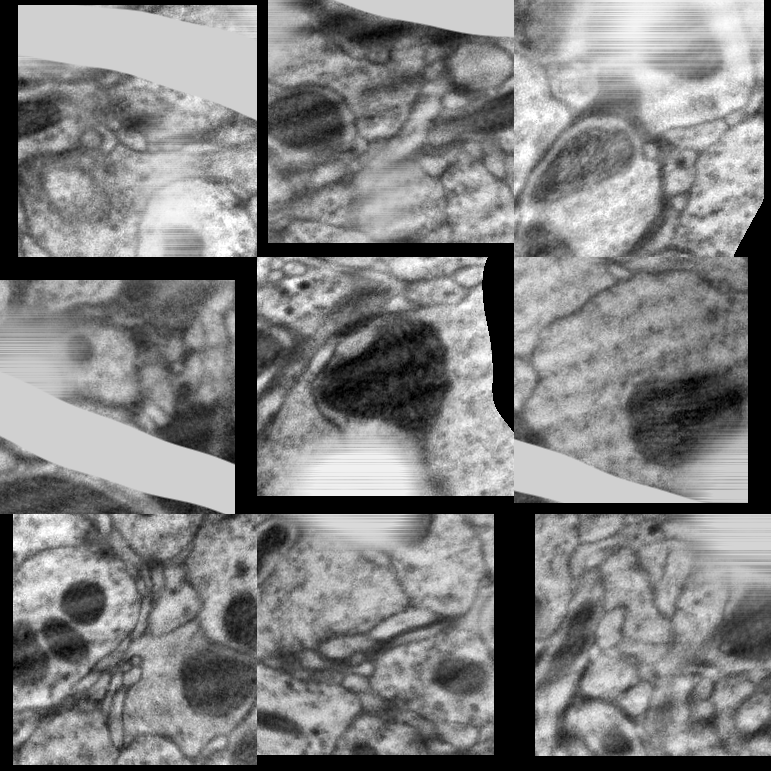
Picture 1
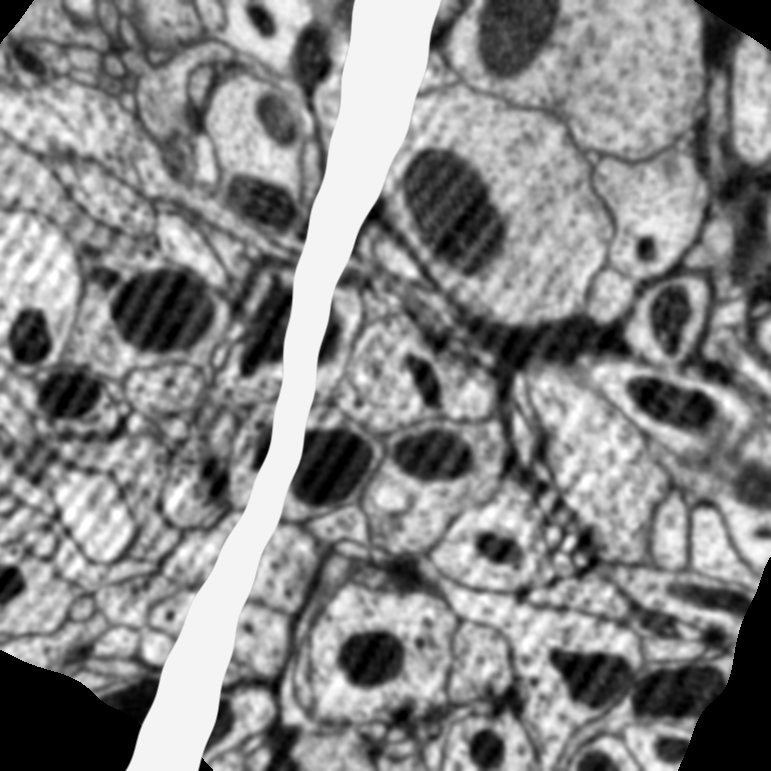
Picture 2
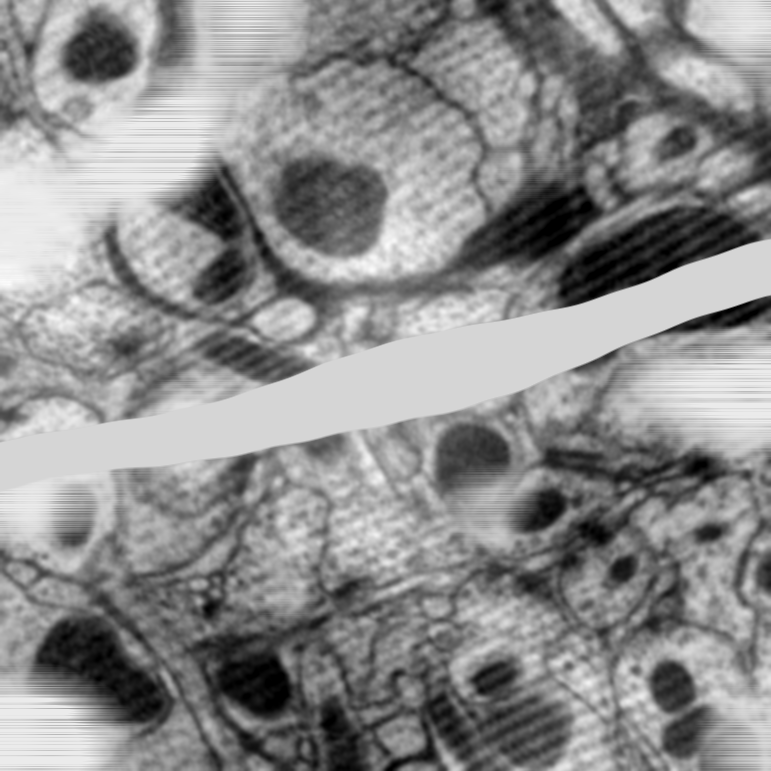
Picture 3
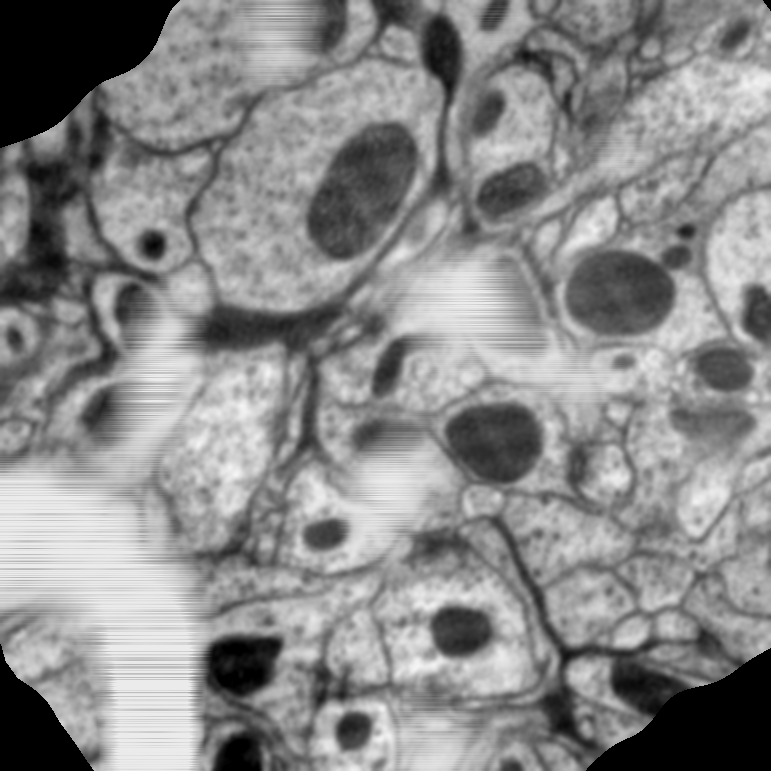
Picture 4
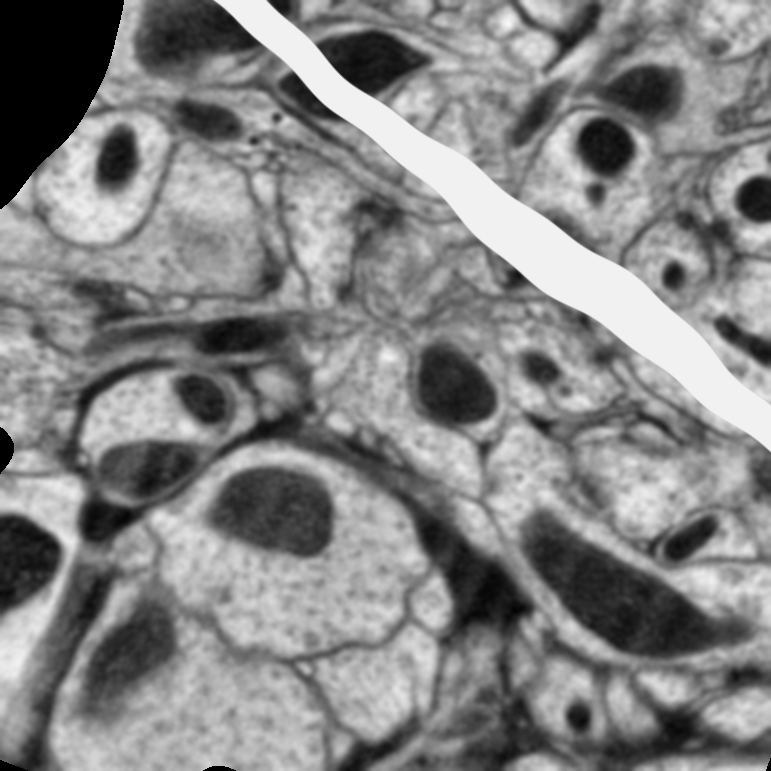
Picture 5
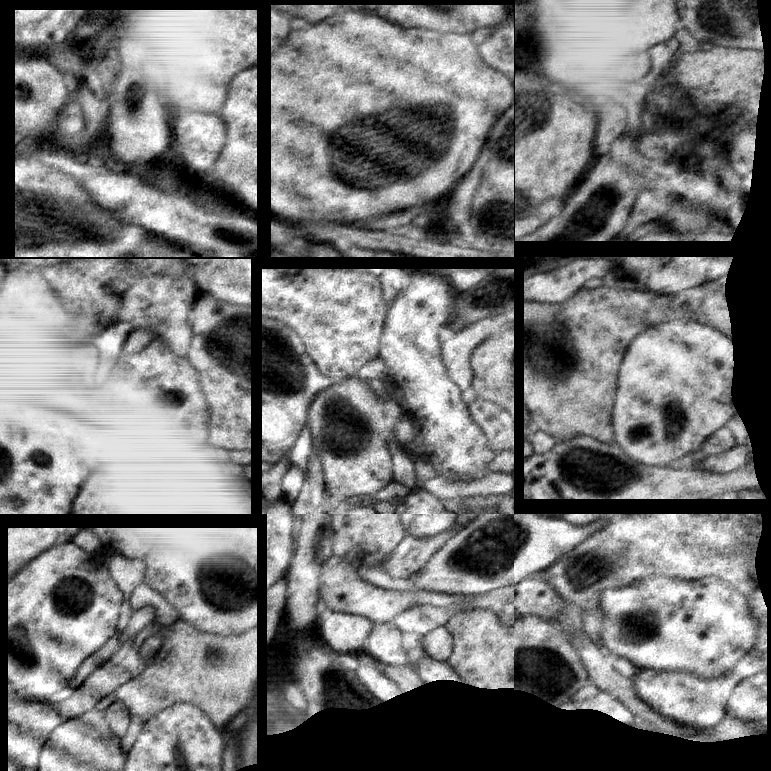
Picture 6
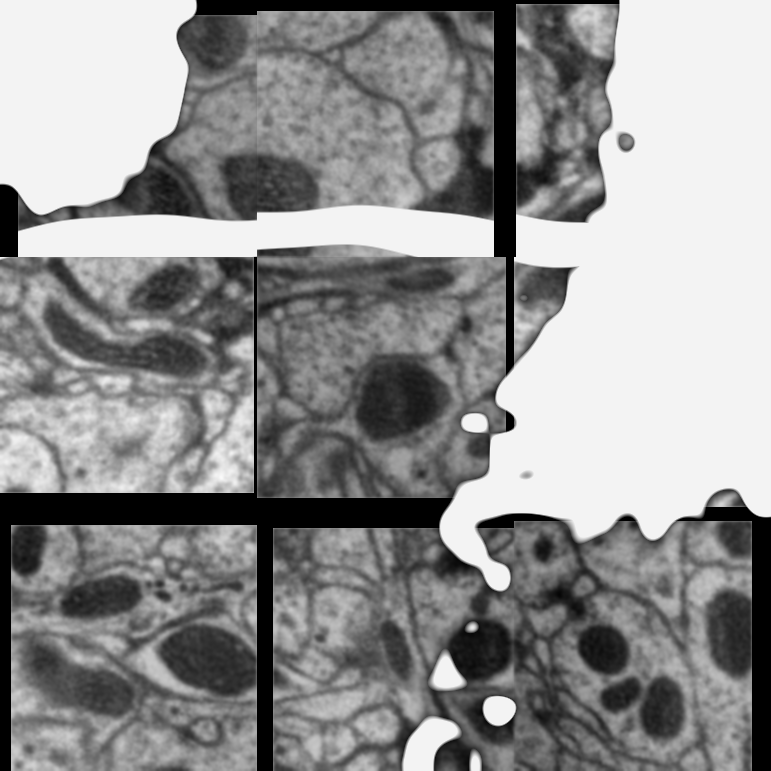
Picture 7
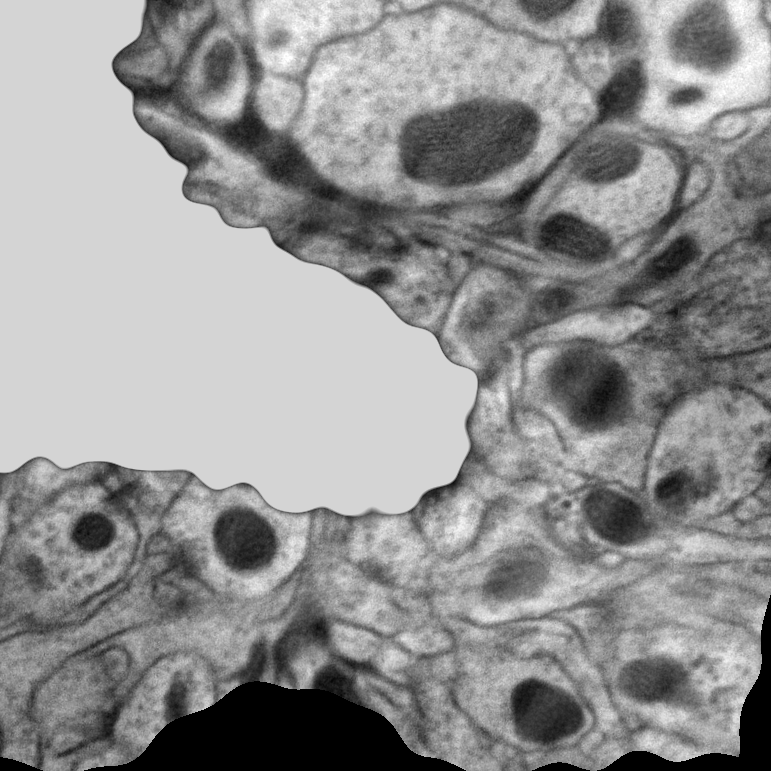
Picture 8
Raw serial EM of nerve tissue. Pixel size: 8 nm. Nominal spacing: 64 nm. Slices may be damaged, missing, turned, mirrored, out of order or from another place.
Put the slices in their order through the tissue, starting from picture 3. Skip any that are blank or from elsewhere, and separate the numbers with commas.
3, 1, 5, 7, 6, 8, 2, 4

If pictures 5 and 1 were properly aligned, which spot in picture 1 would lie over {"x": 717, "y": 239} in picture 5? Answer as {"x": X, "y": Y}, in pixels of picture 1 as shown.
{"x": 117, "y": 552}

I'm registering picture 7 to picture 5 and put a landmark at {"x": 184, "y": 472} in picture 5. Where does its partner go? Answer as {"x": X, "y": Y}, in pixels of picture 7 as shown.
{"x": 192, "y": 201}

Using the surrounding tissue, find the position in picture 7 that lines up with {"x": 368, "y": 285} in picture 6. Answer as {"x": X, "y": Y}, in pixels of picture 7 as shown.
{"x": 287, "y": 328}

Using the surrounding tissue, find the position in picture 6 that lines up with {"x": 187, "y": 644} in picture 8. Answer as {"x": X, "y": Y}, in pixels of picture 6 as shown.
{"x": 185, "y": 691}

